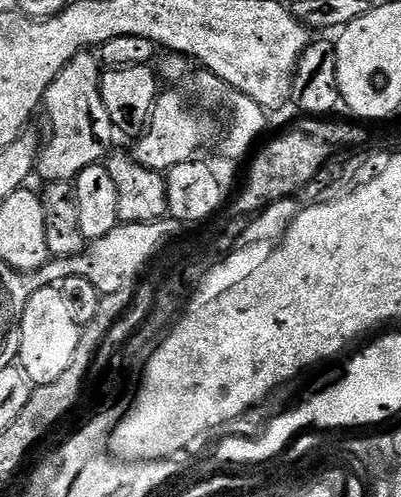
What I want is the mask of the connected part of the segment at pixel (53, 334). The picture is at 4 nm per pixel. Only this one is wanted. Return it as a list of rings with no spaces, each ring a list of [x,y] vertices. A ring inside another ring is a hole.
[[[56,285],[43,286],[29,297],[21,325],[19,364],[27,372],[34,387],[51,384],[71,368],[81,336],[82,327],[75,316],[71,316],[64,289]]]

